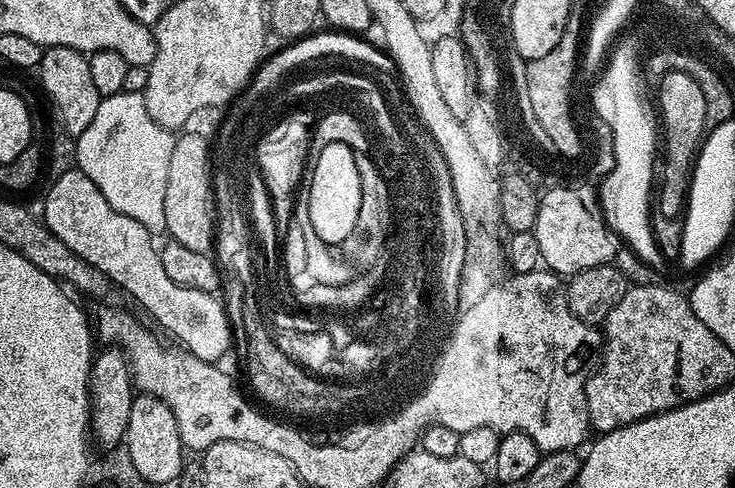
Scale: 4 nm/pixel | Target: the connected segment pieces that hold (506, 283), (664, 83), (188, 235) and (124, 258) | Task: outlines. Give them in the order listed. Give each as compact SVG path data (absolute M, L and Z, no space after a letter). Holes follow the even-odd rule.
M537 270L509 277L486 289L468 309L465 307L459 313L460 332L456 332L456 340L452 340L452 348L448 348L448 356L444 356L444 364L440 364L441 371L436 372L432 388L396 415L389 427L375 431L368 428L363 438L353 439L354 447L405 448L410 452L419 443L413 435L414 430L422 432L429 424L441 424L461 434L476 432L479 428L493 428L496 434L530 434L544 454L579 449L584 435L590 432L586 386L602 352L601 329L582 322L582 318L572 313L565 281L555 272Z
M670 72L661 77L658 87L660 94L660 120L662 136L668 141L662 144L662 160L664 156L664 188L669 192L667 203L679 205L685 199L692 182L692 171L696 164L697 152L700 151L701 141L706 131L705 95L701 87L694 82L690 74L684 72ZM664 123L664 128L663 124ZM680 200L680 203L678 203Z
M185 131L175 137L174 154L170 154L170 171L166 173L166 232L189 250L211 253L216 242L216 198L212 180L210 140L196 132Z
M71 168L51 182L53 184L44 196L42 213L46 227L62 238L64 245L74 250L78 258L102 270L119 291L121 288L126 295L133 296L188 355L211 364L220 362L233 347L232 326L228 323L225 301L211 292L178 286L178 282L170 279L162 266L160 248L152 241L155 240L153 233L148 232L142 222L118 214L118 210L102 198L102 190L98 190L98 186L94 186L79 168Z

